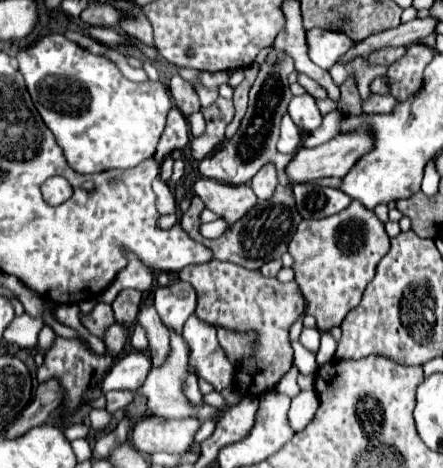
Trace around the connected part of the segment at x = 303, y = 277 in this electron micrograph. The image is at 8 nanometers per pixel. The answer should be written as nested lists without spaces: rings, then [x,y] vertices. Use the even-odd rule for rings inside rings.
[[[351,202],[347,210],[323,218],[301,220],[289,242],[289,254],[293,256],[295,282],[307,298],[307,314],[317,318],[317,328],[329,332],[341,326],[349,310],[361,302],[365,286],[373,280],[377,264],[389,250],[389,236],[373,210],[367,210],[361,202]]]

